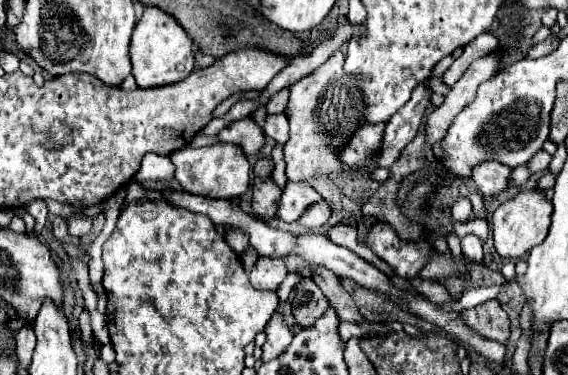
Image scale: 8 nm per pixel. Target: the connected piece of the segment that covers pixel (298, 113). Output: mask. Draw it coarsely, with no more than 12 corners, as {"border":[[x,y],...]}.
{"border":[[344,54],[290,88],[288,180],[342,170],[336,146],[362,126]]}

